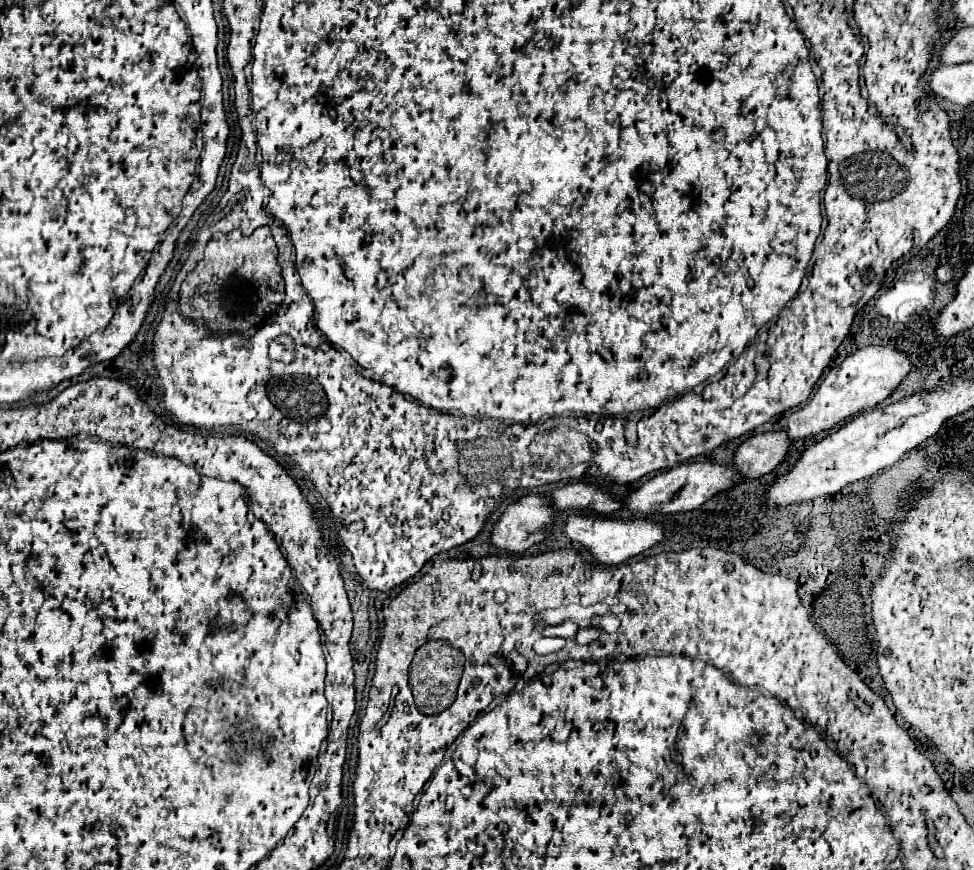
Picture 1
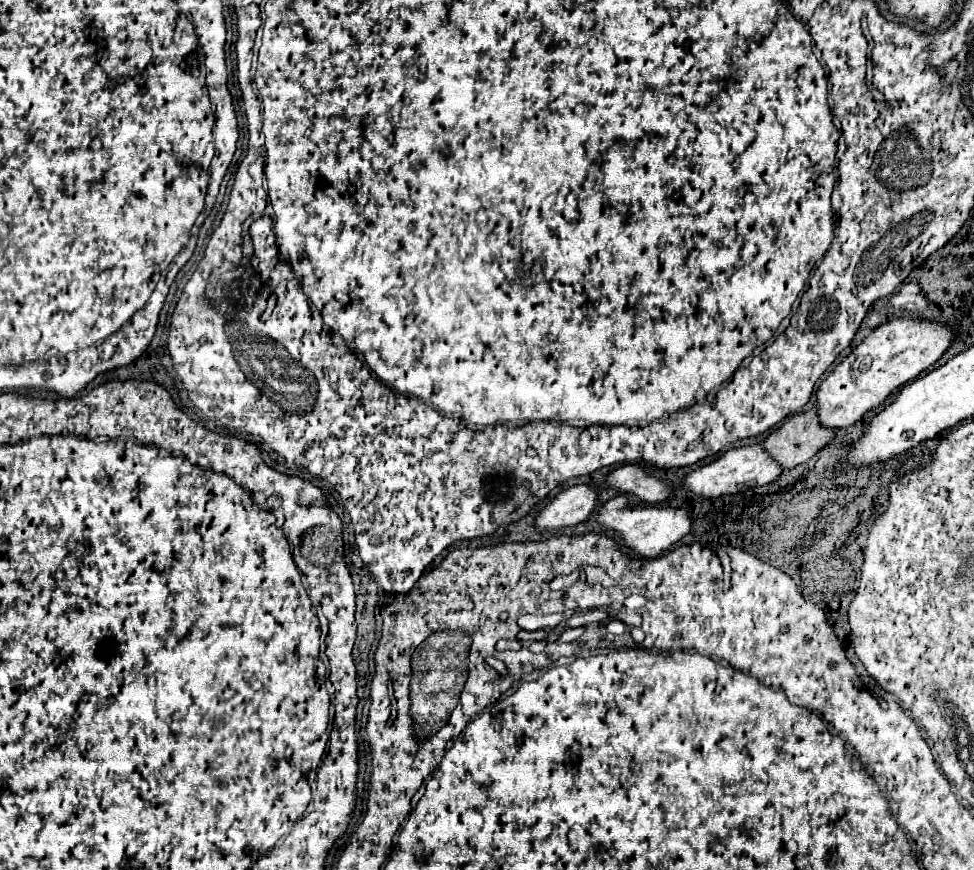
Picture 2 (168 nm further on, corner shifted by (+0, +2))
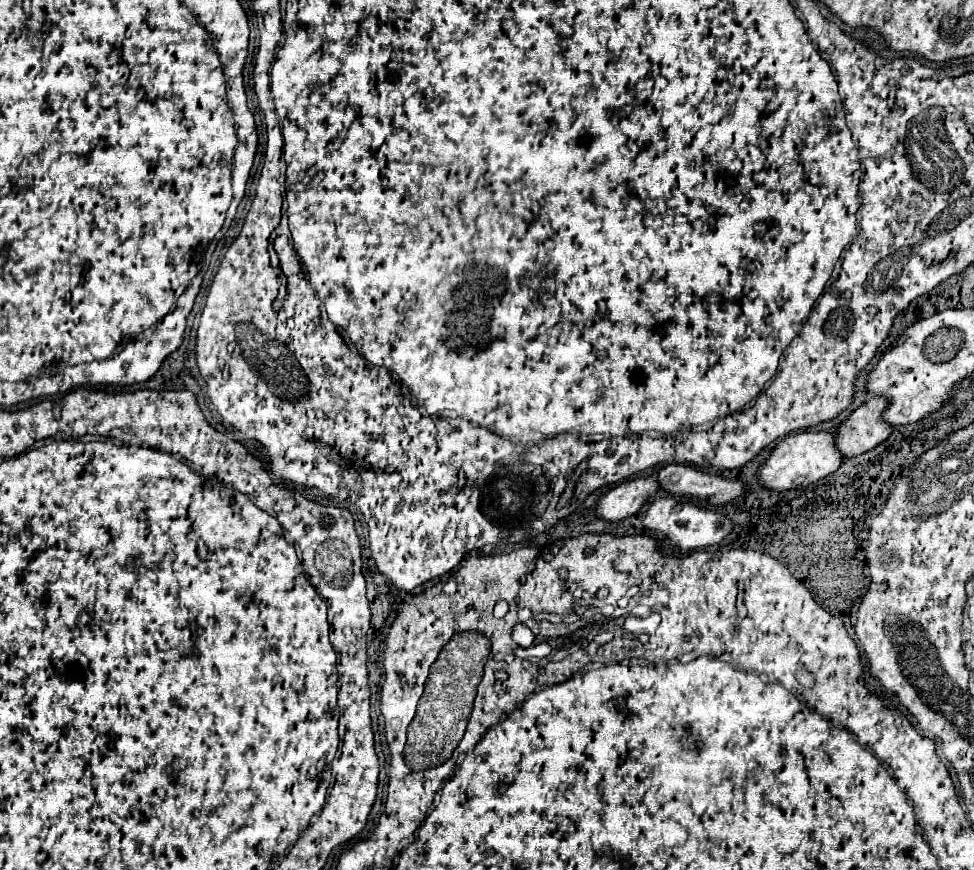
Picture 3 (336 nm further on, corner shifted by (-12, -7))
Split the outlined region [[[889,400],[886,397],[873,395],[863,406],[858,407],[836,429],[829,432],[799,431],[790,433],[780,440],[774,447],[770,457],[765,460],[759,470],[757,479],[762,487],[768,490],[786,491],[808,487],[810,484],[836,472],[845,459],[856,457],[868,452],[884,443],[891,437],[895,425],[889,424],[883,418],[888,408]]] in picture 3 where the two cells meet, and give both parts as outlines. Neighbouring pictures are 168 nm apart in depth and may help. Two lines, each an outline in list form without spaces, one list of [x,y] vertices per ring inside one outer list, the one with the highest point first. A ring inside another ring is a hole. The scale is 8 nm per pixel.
[[[873,395],[836,429],[837,447],[845,459],[866,453],[891,437],[895,425],[883,418],[888,405],[886,397]]]
[[[803,430],[790,433],[780,440],[759,470],[757,479],[762,487],[766,487],[768,490],[801,489],[801,487],[808,487],[817,480],[836,472],[844,462],[844,454],[837,447],[836,430],[829,432]]]

